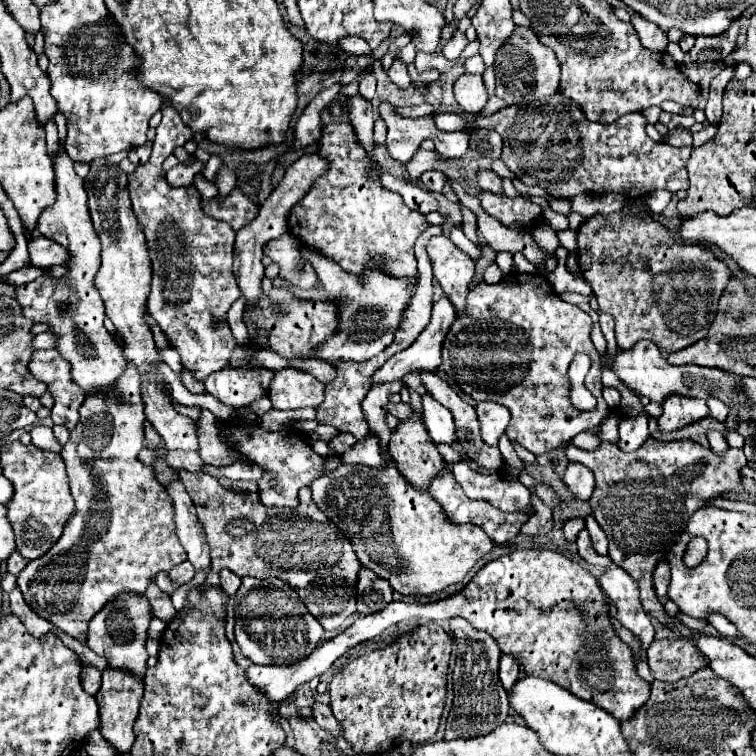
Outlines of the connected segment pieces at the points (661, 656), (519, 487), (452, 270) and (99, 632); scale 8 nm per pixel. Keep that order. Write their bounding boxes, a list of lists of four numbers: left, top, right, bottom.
[[648,640,708,682],[450,462,530,512],[428,234,474,312],[86,596,152,678]]

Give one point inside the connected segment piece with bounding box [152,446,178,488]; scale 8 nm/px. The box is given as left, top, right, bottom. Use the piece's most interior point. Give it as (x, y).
(163, 473)

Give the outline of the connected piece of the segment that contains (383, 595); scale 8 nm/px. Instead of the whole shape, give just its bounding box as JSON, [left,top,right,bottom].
[356,566,392,614]

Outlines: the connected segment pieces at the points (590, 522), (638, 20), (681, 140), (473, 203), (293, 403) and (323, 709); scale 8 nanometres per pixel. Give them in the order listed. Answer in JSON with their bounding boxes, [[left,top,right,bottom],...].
[[586,516,608,556],[632,14,668,52],[668,128,692,146],[454,182,544,264],[268,368,325,410],[310,700,342,736]]

